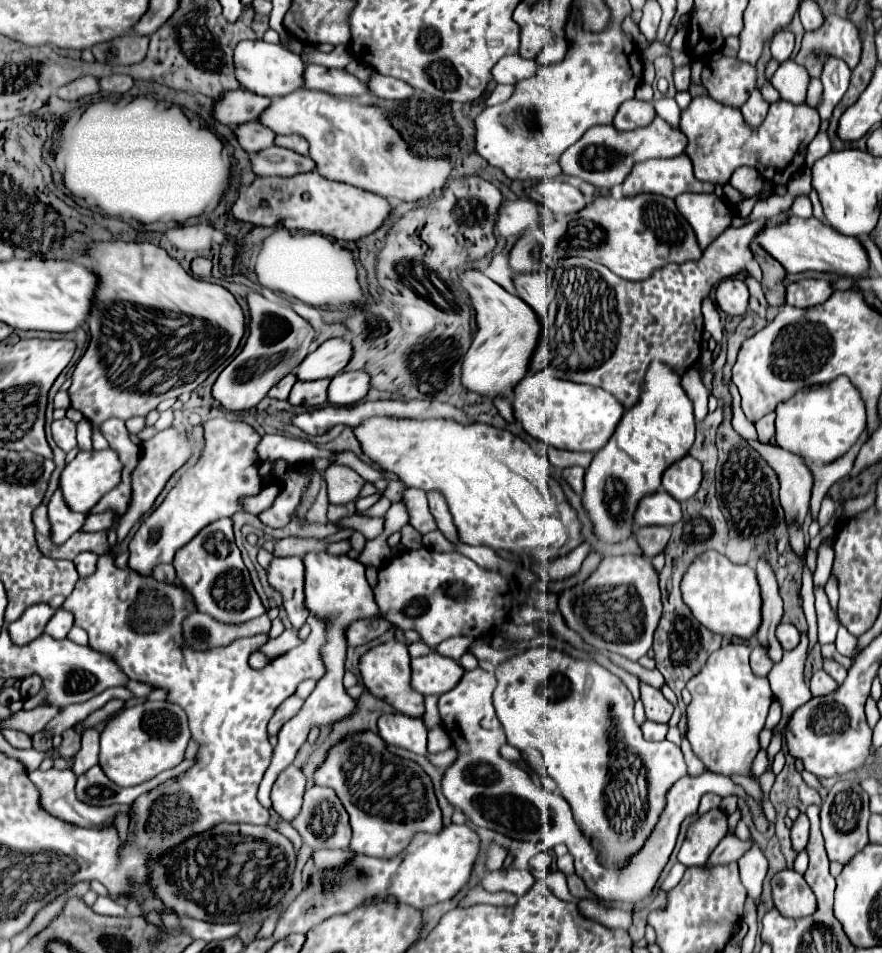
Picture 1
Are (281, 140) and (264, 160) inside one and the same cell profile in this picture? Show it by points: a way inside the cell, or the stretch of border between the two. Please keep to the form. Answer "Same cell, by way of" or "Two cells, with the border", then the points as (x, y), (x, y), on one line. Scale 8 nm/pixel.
Two cells, with the border (275, 146), (284, 147), (285, 149), (290, 149), (291, 151), (300, 153), (301, 155), (308, 156)

